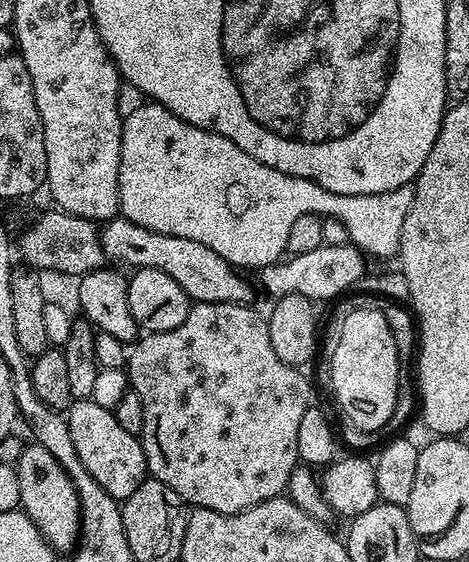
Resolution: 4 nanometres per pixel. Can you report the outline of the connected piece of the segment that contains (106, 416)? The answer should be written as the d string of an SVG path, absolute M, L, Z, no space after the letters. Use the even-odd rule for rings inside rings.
M75 399L67 406L65 416L69 423L69 435L73 435L73 447L85 463L85 471L109 491L116 499L133 495L137 487L148 476L147 460L143 454L143 442L139 437L129 435L129 431L117 423L114 412L105 407L97 407L90 399Z

